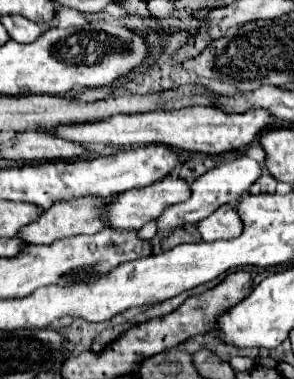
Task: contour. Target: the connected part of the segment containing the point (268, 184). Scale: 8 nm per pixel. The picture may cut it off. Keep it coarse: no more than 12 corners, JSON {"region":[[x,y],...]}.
{"region":[[264,169],[250,193],[274,193],[276,179]]}

